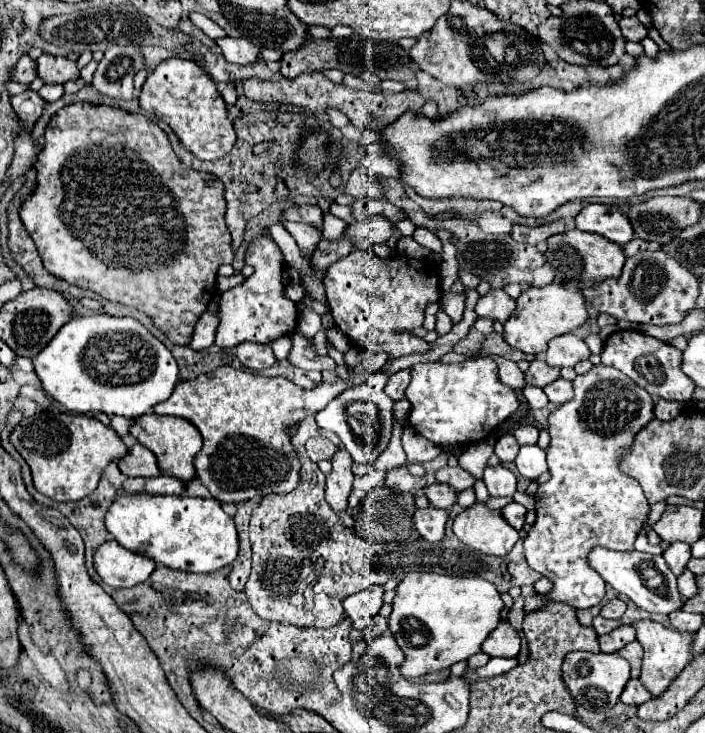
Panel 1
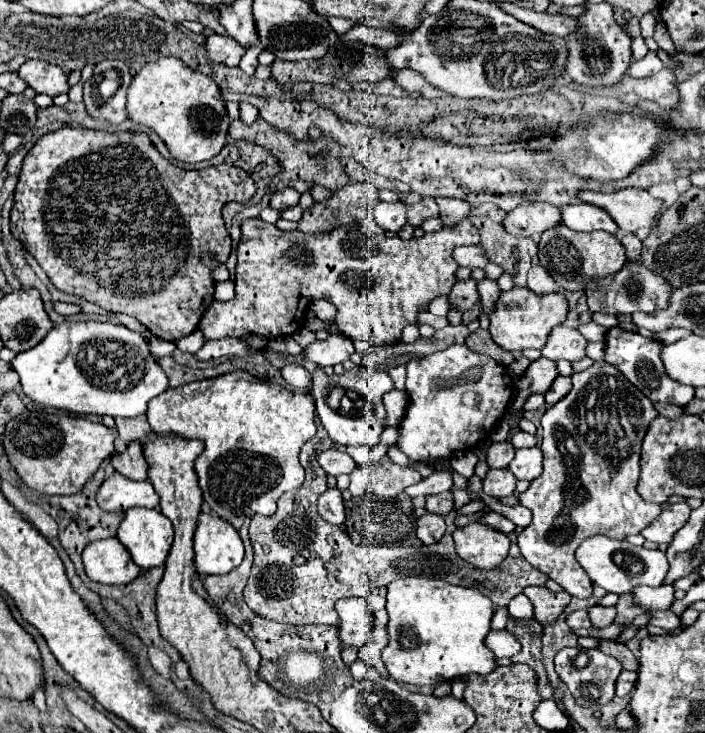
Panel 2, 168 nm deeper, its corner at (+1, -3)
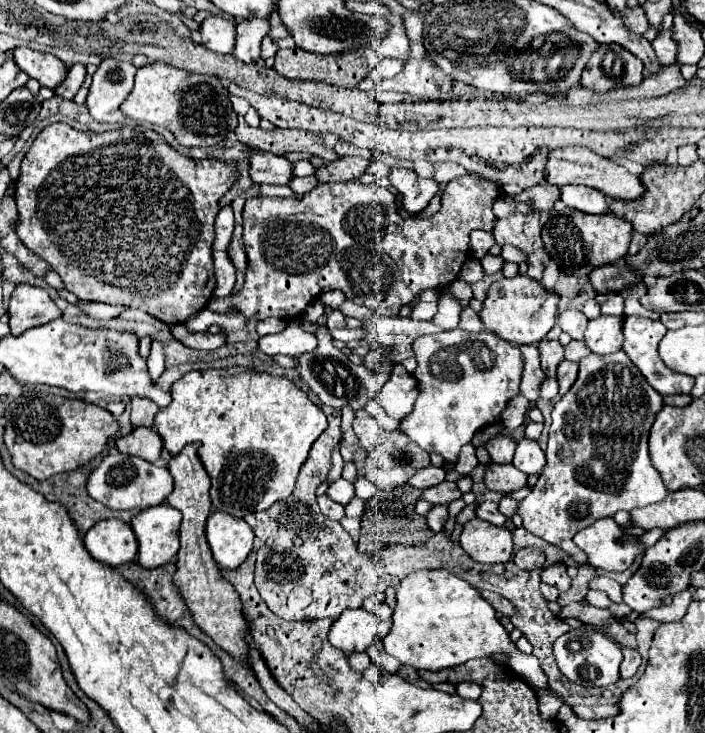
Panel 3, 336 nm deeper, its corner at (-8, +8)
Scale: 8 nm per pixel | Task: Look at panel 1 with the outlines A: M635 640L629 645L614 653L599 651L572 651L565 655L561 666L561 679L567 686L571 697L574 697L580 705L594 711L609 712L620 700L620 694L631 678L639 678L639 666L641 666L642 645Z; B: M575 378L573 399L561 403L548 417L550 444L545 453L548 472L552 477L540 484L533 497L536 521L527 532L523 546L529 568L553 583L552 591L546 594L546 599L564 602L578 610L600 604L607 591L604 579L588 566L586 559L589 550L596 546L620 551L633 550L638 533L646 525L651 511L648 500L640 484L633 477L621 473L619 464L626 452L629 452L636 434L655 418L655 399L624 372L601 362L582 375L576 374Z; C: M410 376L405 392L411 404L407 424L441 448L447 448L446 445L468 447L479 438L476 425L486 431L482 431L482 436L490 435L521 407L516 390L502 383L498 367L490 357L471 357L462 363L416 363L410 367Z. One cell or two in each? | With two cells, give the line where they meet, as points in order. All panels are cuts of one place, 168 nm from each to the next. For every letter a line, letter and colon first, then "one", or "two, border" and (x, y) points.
A: two, border (617, 651), (629, 665), (631, 677)
B: one
C: one

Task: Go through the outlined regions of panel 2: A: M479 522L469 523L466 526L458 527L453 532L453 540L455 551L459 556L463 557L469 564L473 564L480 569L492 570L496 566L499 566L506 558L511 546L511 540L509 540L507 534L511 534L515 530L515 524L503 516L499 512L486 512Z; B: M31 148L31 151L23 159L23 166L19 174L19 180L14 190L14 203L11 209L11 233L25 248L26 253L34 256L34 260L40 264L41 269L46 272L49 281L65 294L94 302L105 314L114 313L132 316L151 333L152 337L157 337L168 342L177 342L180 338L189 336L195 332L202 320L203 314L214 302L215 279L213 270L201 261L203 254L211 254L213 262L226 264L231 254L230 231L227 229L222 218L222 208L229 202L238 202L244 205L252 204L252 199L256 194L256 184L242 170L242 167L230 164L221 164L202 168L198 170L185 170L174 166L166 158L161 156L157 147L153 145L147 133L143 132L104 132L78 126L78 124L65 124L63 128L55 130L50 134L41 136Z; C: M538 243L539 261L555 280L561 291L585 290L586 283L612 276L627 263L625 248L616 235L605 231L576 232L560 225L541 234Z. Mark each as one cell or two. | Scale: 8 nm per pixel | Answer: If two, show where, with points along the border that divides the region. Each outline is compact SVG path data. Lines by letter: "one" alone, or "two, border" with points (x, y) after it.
A: two, border (480, 520), (482, 523), (495, 527), (506, 534)
B: one
C: one

